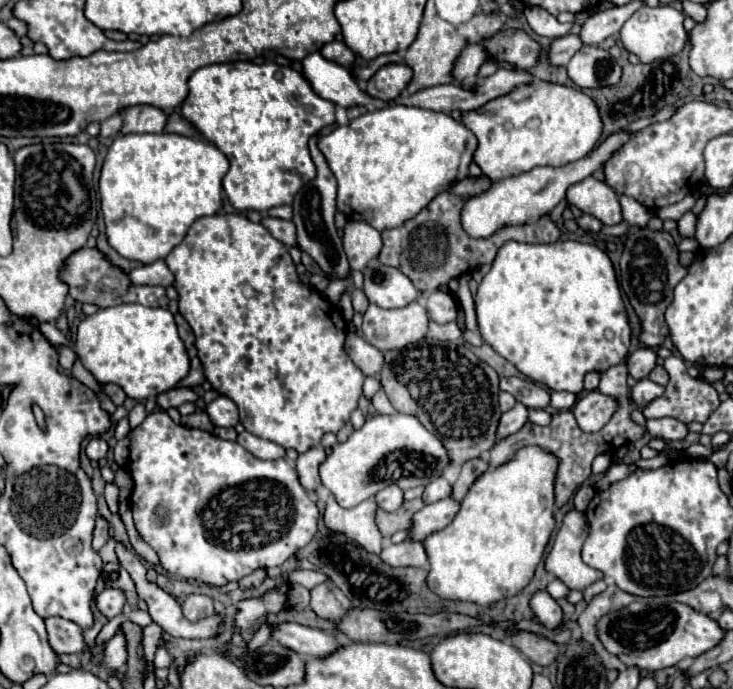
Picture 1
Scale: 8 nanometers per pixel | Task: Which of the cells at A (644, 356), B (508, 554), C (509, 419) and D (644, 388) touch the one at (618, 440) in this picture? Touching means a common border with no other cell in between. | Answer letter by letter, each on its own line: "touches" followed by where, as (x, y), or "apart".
A: touches (627, 370)
B: touches (545, 451)
C: touches (513, 432)
D: touches (629, 396)

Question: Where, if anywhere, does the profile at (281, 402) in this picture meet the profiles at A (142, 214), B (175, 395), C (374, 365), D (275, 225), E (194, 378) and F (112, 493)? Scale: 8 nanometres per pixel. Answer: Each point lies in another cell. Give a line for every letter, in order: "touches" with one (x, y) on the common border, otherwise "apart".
A: touches (186, 233)
B: apart
C: touches (350, 357)
D: touches (273, 235)
E: touches (202, 367)
F: apart

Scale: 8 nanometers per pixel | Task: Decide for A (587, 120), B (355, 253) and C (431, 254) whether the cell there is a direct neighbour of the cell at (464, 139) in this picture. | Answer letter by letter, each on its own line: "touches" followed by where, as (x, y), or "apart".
A: touches (473, 135)
B: touches (367, 223)
C: touches (427, 204)

